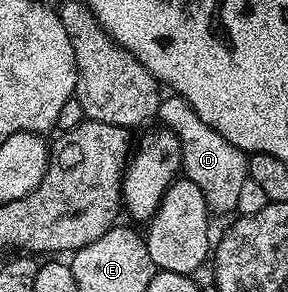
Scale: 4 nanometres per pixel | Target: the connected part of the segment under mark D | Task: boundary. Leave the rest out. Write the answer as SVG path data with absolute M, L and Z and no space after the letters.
M175 94L168 96L159 101L156 116L164 122L163 127L174 133L181 142L183 175L200 188L205 204L211 211L224 210L233 213L238 207L241 185L249 177L248 156L235 145L228 143L214 128L208 127L182 97Z

